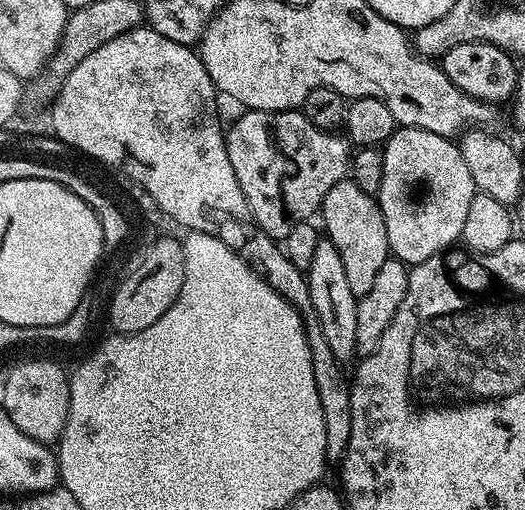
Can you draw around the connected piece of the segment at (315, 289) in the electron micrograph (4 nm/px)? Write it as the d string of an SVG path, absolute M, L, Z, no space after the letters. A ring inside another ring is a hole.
M329 239L319 240L311 265L304 272L308 291L312 295L312 309L320 319L320 331L324 331L328 347L332 347L332 355L336 355L340 362L353 362L358 353L358 298L348 283L340 251Z

